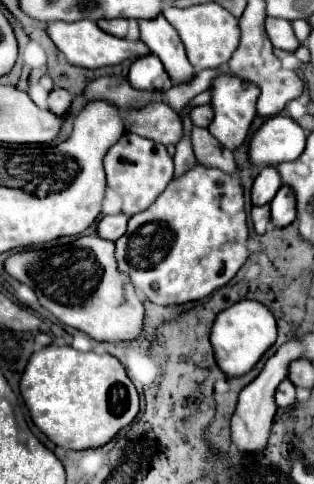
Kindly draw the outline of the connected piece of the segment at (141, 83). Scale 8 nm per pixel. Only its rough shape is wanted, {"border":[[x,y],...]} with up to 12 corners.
{"border":[[154,54],[132,62],[128,82],[136,90],[172,88]]}

